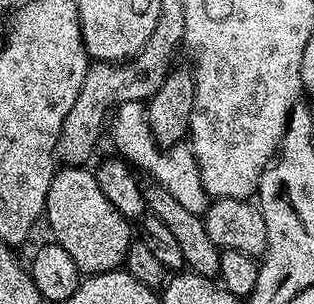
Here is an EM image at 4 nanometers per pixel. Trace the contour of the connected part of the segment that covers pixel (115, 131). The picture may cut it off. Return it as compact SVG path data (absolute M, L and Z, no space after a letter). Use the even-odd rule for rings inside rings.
M130 100L118 105L114 109L113 115L109 120L109 136L115 143L115 148L120 157L128 162L143 160L148 172L155 180L156 185L161 186L169 194L173 194L173 199L185 210L192 214L203 216L209 207L209 197L205 186L201 182L201 174L197 166L195 151L191 149L190 143L180 142L171 148L160 148L158 142L153 138L149 130L147 121L147 105L141 100Z

